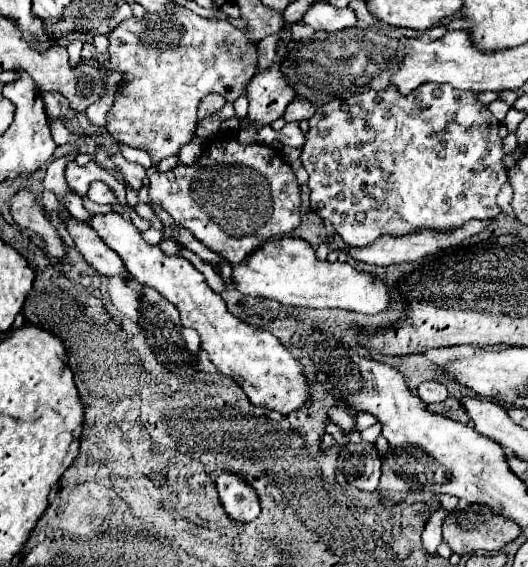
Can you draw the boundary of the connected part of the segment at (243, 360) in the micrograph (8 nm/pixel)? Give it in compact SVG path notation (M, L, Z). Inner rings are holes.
M114 210L106 214L92 214L88 224L122 258L126 270L140 284L156 288L180 310L182 324L198 330L202 350L208 352L216 370L240 382L252 404L276 410L280 414L290 414L310 404L310 384L304 376L304 366L280 344L274 334L258 330L232 316L226 310L226 302L206 284L204 274L198 272L186 258L166 256L158 246L150 246L142 238L142 232L128 218Z

